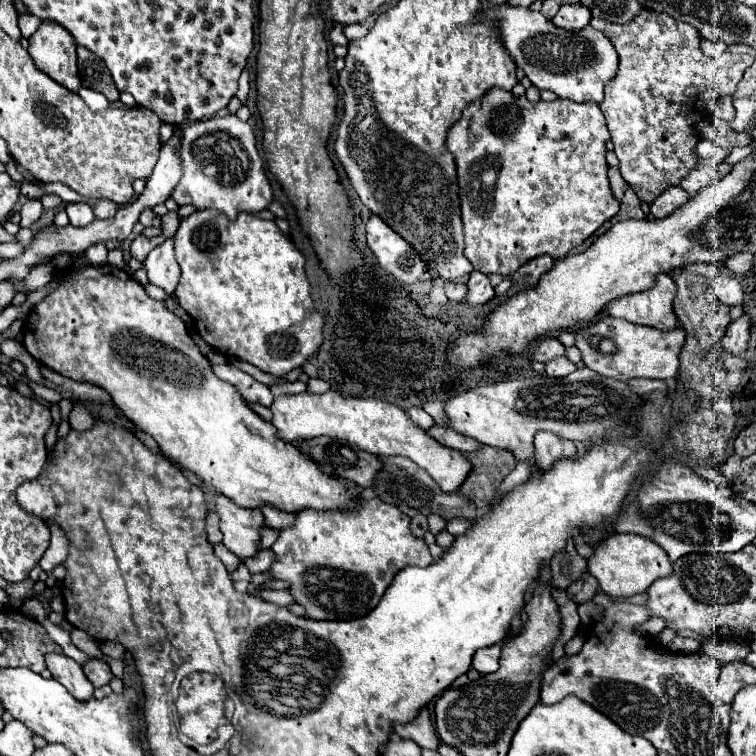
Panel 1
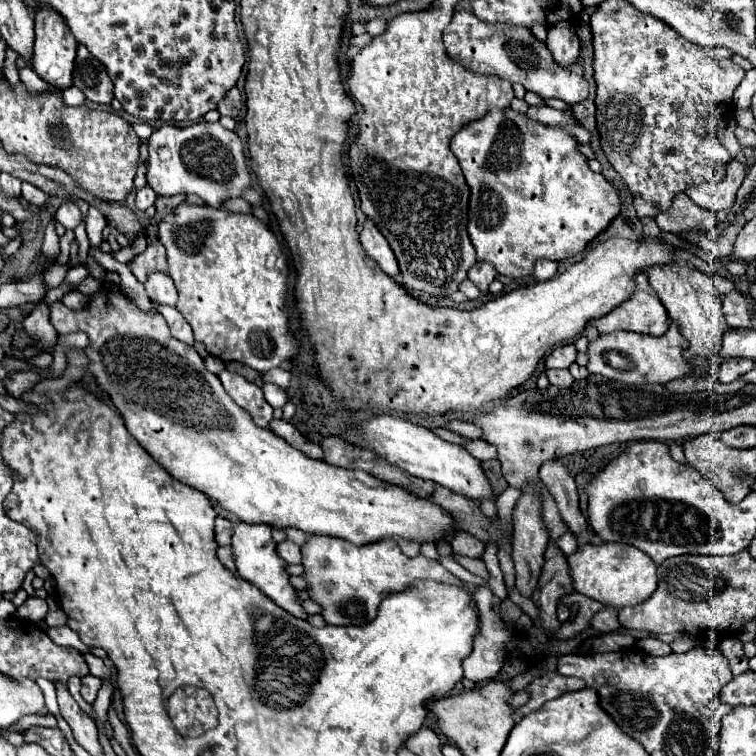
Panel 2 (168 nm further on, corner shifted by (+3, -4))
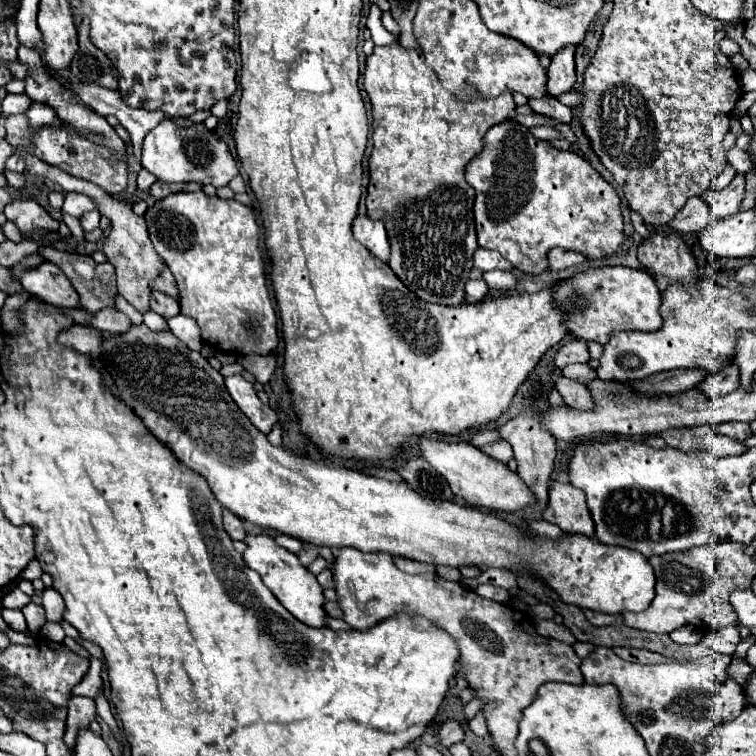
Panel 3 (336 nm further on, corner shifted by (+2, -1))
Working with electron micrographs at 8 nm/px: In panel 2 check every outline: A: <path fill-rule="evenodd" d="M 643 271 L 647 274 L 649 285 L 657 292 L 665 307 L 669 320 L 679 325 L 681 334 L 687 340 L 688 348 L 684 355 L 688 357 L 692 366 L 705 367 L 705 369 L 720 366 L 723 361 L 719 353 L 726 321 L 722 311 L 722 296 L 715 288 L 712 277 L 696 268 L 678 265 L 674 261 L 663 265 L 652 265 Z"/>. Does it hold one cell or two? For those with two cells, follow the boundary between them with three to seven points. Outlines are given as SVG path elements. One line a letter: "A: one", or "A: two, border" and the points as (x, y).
A: one

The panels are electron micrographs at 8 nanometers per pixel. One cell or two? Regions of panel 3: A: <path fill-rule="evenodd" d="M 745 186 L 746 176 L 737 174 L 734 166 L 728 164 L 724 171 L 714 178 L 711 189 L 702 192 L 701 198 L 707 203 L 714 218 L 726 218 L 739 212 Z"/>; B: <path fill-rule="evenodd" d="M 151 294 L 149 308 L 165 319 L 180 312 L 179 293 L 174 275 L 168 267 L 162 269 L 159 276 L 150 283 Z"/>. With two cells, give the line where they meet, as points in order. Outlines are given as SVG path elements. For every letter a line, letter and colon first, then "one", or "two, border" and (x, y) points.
A: two, border (736, 173), (722, 188), (711, 189)
B: two, border (151, 290), (163, 291), (177, 300)

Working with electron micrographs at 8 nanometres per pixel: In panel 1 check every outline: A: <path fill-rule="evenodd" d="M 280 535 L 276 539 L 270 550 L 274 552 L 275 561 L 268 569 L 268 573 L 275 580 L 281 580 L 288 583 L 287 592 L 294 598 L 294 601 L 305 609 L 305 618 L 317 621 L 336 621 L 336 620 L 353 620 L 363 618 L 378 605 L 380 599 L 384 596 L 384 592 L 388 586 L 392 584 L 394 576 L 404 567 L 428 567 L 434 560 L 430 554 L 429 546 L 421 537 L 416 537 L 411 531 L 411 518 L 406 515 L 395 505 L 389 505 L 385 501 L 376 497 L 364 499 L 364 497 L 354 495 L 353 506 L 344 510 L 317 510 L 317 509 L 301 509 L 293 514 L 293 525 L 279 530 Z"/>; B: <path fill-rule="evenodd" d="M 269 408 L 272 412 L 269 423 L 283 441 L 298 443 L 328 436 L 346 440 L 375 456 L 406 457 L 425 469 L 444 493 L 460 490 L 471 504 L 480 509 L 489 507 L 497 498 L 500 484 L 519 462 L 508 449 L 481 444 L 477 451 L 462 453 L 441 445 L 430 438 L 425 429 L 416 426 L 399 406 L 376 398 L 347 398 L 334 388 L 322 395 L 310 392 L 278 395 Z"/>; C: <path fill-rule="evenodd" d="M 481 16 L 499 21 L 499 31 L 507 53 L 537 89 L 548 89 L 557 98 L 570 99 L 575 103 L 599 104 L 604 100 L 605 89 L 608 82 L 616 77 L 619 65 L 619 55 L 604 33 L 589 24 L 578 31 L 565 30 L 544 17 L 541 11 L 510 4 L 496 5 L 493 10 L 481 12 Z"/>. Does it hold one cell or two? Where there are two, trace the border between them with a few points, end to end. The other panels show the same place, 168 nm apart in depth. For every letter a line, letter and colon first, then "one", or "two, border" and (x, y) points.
A: one
B: two, border (465, 453), (471, 468), (461, 483), (460, 489)
C: one

